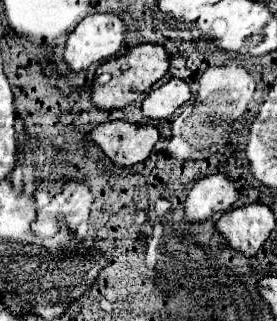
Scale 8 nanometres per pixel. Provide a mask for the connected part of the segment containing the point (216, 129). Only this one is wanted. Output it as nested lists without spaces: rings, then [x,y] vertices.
[[[239,64],[211,66],[199,78],[199,92],[193,100],[179,108],[177,118],[171,126],[171,138],[167,152],[177,160],[205,160],[213,156],[225,142],[231,132],[233,122],[245,114],[247,104],[255,92],[255,80]]]

